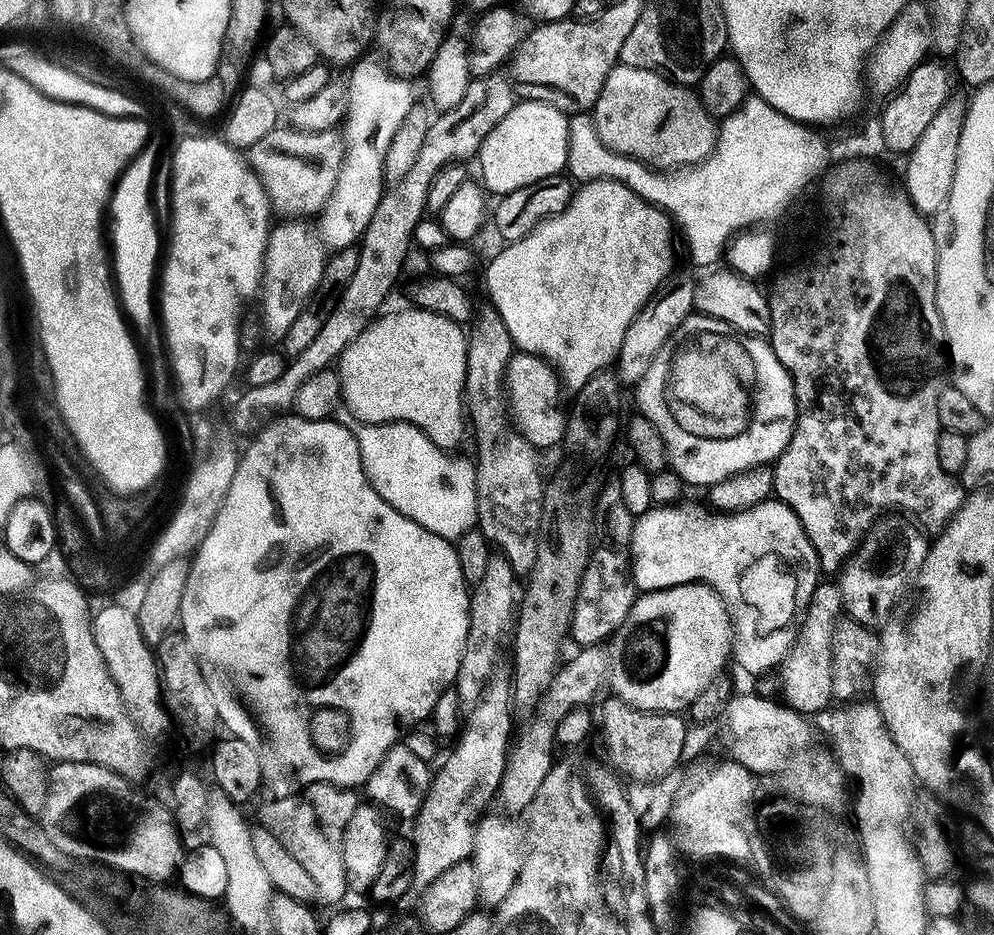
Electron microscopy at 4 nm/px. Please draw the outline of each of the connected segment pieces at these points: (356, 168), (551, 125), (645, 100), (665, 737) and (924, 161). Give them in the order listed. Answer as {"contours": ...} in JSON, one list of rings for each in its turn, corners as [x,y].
{"contours":[[[[368,59],[357,60],[351,65],[349,72],[352,73],[346,76],[343,156],[333,192],[314,224],[320,243],[328,250],[355,245],[363,237],[366,226],[370,226],[370,218],[374,218],[374,210],[378,210],[378,202],[386,187],[384,159],[390,138],[394,136],[394,130],[398,130],[402,118],[414,107],[412,88],[408,85],[411,83],[405,77],[397,76],[379,59]]],[[[521,99],[482,142],[478,180],[491,195],[493,192],[493,197],[505,196],[542,178],[559,176],[567,169],[569,117],[552,105],[555,103],[540,100]]],[[[617,63],[610,74],[606,74],[590,115],[598,138],[610,151],[640,160],[657,170],[696,164],[704,160],[716,144],[717,121],[701,106],[699,95],[691,87],[629,64]]],[[[608,698],[598,710],[598,728],[604,731],[608,756],[633,781],[656,780],[677,769],[683,757],[683,744],[689,725],[679,712],[645,712],[625,700]]],[[[945,102],[932,118],[930,118],[929,125],[922,130],[922,136],[918,138],[916,145],[912,147],[911,152],[907,153],[904,164],[904,185],[903,191],[908,197],[916,211],[923,216],[935,215],[941,205],[944,204],[946,198],[949,196],[949,188],[953,182],[953,168],[956,165],[956,154],[958,142],[960,141],[960,134],[962,126],[964,125],[964,114],[966,111],[965,105],[952,104],[953,102]]]]}

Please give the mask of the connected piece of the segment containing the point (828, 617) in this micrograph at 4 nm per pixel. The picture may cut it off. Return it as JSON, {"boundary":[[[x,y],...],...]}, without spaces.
{"boundary":[[[817,583],[814,594],[804,611],[804,619],[796,632],[796,641],[785,656],[780,672],[780,684],[784,687],[783,703],[798,712],[813,714],[820,712],[828,703],[833,703],[832,694],[832,639],[837,620],[841,619],[842,594],[839,583]]]}

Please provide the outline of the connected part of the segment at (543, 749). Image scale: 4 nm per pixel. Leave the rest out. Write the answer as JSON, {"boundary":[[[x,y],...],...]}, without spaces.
{"boundary":[[[592,645],[580,648],[577,653],[568,664],[563,663],[557,669],[550,686],[529,717],[530,722],[522,734],[517,735],[515,744],[509,751],[504,765],[503,778],[500,780],[496,795],[498,804],[500,800],[503,807],[501,809],[505,813],[520,814],[532,804],[533,798],[537,796],[538,787],[542,786],[543,778],[546,778],[546,774],[549,773],[554,763],[555,734],[558,724],[576,706],[589,705],[590,700],[599,692],[600,688],[605,687],[608,677],[609,651],[603,645]]]}

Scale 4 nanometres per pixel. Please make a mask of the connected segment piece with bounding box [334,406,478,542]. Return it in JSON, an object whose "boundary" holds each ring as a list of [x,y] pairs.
{"boundary":[[[343,406],[336,409],[334,419],[348,427],[356,436],[366,478],[377,494],[390,506],[394,506],[394,510],[398,510],[398,514],[406,514],[406,518],[418,522],[418,526],[453,542],[459,540],[460,535],[469,528],[477,527],[476,466],[471,459],[463,460],[460,456],[452,456],[456,454],[430,442],[427,434],[418,426],[401,420],[389,424],[361,424],[352,416],[352,411]]]}

